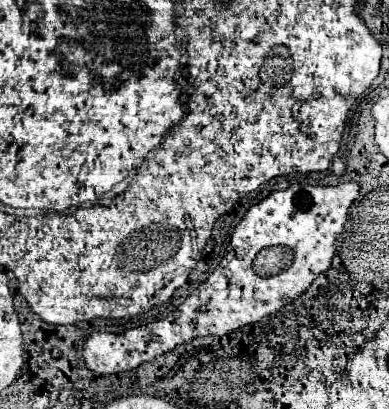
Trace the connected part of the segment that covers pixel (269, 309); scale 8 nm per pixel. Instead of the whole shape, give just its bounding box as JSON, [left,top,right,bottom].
[84,183,360,375]

